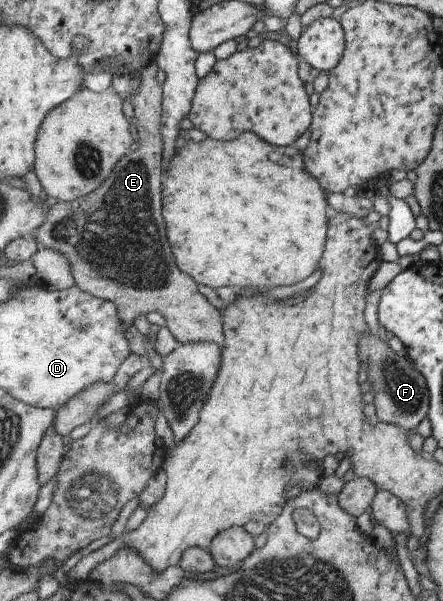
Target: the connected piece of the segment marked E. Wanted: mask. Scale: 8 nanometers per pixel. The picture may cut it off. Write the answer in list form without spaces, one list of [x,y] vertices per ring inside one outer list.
[[[151,63],[148,68],[144,69],[141,73],[143,79],[141,88],[139,91],[130,98],[135,105],[135,119],[137,124],[136,133],[138,135],[139,146],[133,154],[126,155],[122,158],[112,170],[109,178],[97,189],[87,193],[86,195],[78,196],[74,201],[62,201],[57,200],[49,211],[49,218],[36,230],[34,236],[36,240],[39,241],[40,248],[48,246],[49,248],[60,250],[70,261],[73,267],[73,272],[75,275],[76,284],[78,284],[86,293],[90,295],[97,296],[117,305],[117,310],[119,311],[118,317],[123,322],[123,327],[125,331],[131,329],[134,325],[134,319],[138,319],[140,315],[151,314],[152,312],[161,313],[167,319],[167,326],[170,329],[170,333],[174,334],[174,339],[178,345],[189,344],[189,343],[204,343],[212,342],[213,344],[218,344],[222,346],[225,342],[225,332],[223,331],[223,319],[222,312],[216,309],[216,306],[212,305],[200,291],[198,291],[198,285],[194,278],[187,273],[184,273],[177,264],[173,254],[173,248],[169,242],[169,236],[167,235],[167,229],[164,221],[164,210],[163,210],[163,84],[158,83],[158,65],[157,63]]]

